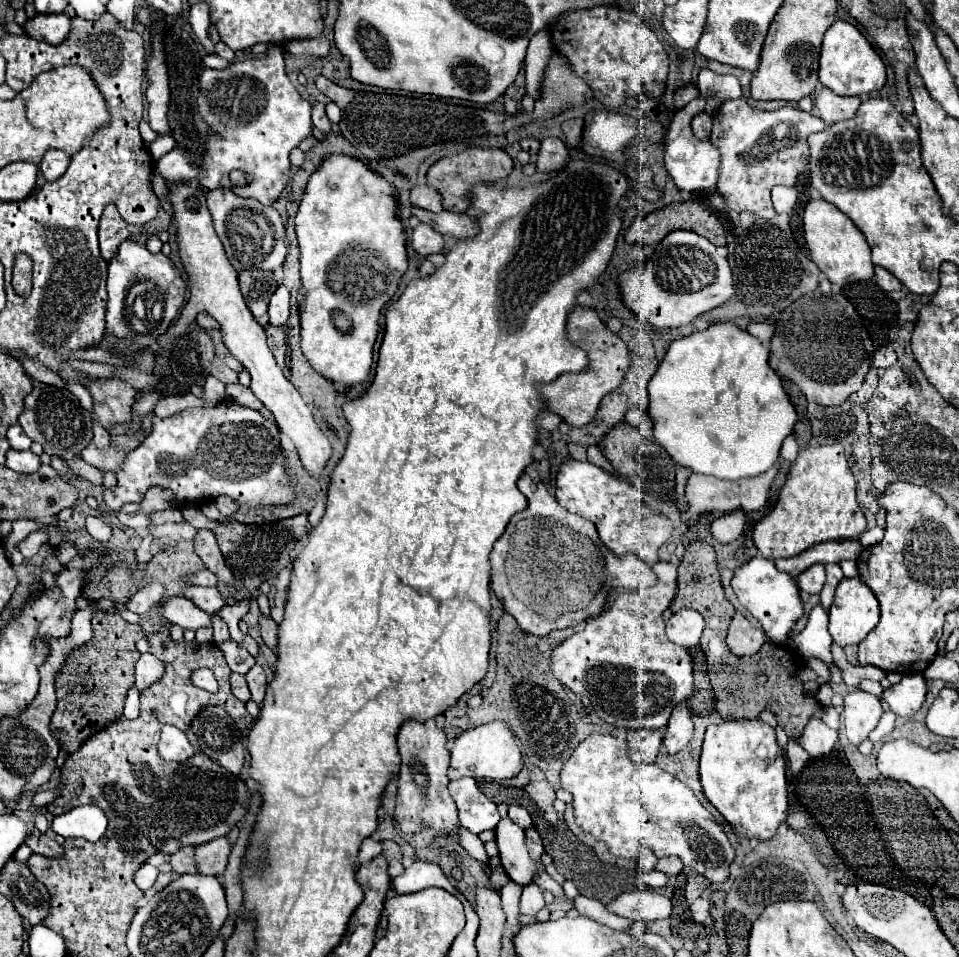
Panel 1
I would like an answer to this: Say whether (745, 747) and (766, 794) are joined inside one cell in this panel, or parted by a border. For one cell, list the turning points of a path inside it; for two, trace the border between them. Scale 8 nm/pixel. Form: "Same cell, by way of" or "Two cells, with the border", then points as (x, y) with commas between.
Same cell, by way of (757, 770)

